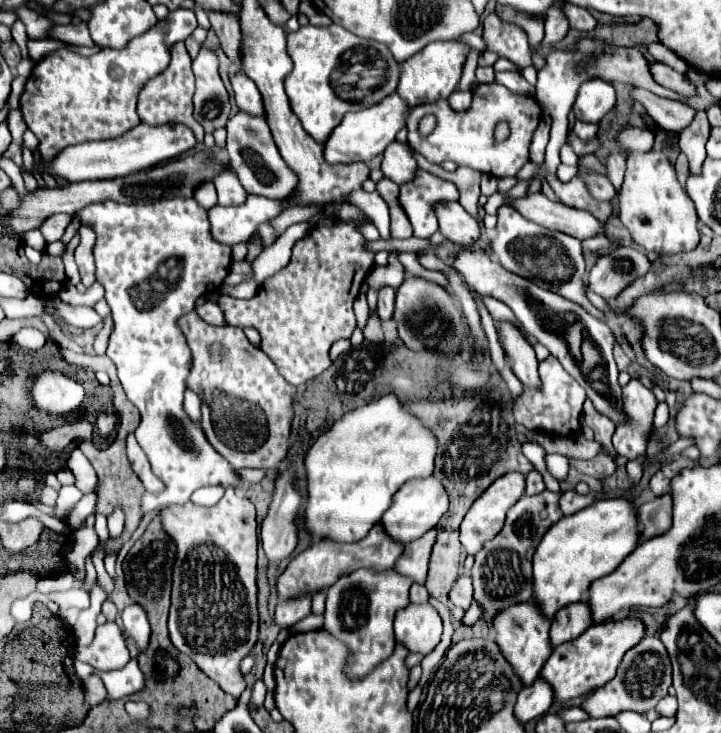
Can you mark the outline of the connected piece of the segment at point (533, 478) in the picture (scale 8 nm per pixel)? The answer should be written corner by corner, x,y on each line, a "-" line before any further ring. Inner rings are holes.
531,471
527,475
527,485
525,485
525,495
537,495
545,489
545,483
543,483
543,477
539,471

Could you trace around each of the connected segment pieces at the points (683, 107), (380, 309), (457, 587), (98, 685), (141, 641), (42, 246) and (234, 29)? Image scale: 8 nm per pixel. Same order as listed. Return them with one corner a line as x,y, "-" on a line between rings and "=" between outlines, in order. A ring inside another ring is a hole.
643,91
643,103
651,117
655,117
655,119
659,117
657,125
661,125
663,129
669,129
669,131
685,129
687,125
691,125
691,121
697,115
697,111
691,109
687,103
659,97
651,91
=
383,287
379,291
379,305
377,305
377,313
379,313
381,321
391,319
393,311
395,311
395,289
=
461,575
455,585
449,591
449,601
461,609
469,609
469,605
473,603
473,585
471,585
471,577
=
95,674
90,675
85,681
83,681
83,691
85,702
90,708
96,707
107,696
103,682
=
129,605
123,609
121,613
123,619
123,627
125,633
135,641
137,645
137,653
143,653
143,649
147,649
149,643
149,621
147,621
147,613
141,605
=
39,229
25,232
20,235
22,241
37,251
43,253
46,249
47,243
45,242
=
209,11
209,21
211,21
211,29
217,33
225,55
239,65
241,63
241,55
239,55
239,47
241,47
241,29
239,29
239,21
235,15
231,13
223,13
223,11

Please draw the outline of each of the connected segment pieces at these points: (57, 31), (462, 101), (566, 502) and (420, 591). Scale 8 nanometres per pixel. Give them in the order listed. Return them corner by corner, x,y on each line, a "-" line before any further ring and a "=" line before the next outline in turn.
87,23
79,25
53,25
49,29
49,37
63,41
63,43
73,43
73,45
83,45
83,47
93,47
93,39
89,35
=
455,91
455,93
451,93
449,103
455,111
465,111
471,105
471,99
473,99
471,91
=
575,490
563,492
561,494
559,505
563,515
573,515
581,509
585,509
587,505
591,505
595,501
591,494
580,495
=
419,583
411,585
411,593
409,595
411,595
413,603
427,603
427,599
429,599
425,585
419,585

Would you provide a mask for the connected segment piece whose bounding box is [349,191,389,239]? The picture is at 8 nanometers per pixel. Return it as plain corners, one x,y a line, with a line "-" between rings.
355,191
355,193
351,193
349,203
355,203
371,219
371,223
379,229
381,237
389,239
389,209
387,209
387,203
379,197
379,193

